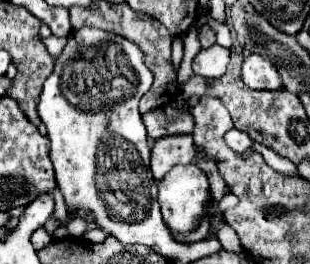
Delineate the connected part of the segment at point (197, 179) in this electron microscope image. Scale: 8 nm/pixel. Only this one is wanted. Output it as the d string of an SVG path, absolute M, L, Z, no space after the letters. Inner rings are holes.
M191 164L189 166L175 166L161 178L161 182L157 186L159 186L159 204L161 204L163 222L167 224L171 234L193 232L197 228L199 220L203 220L209 214L209 208L211 208L209 178L203 170L199 170Z

